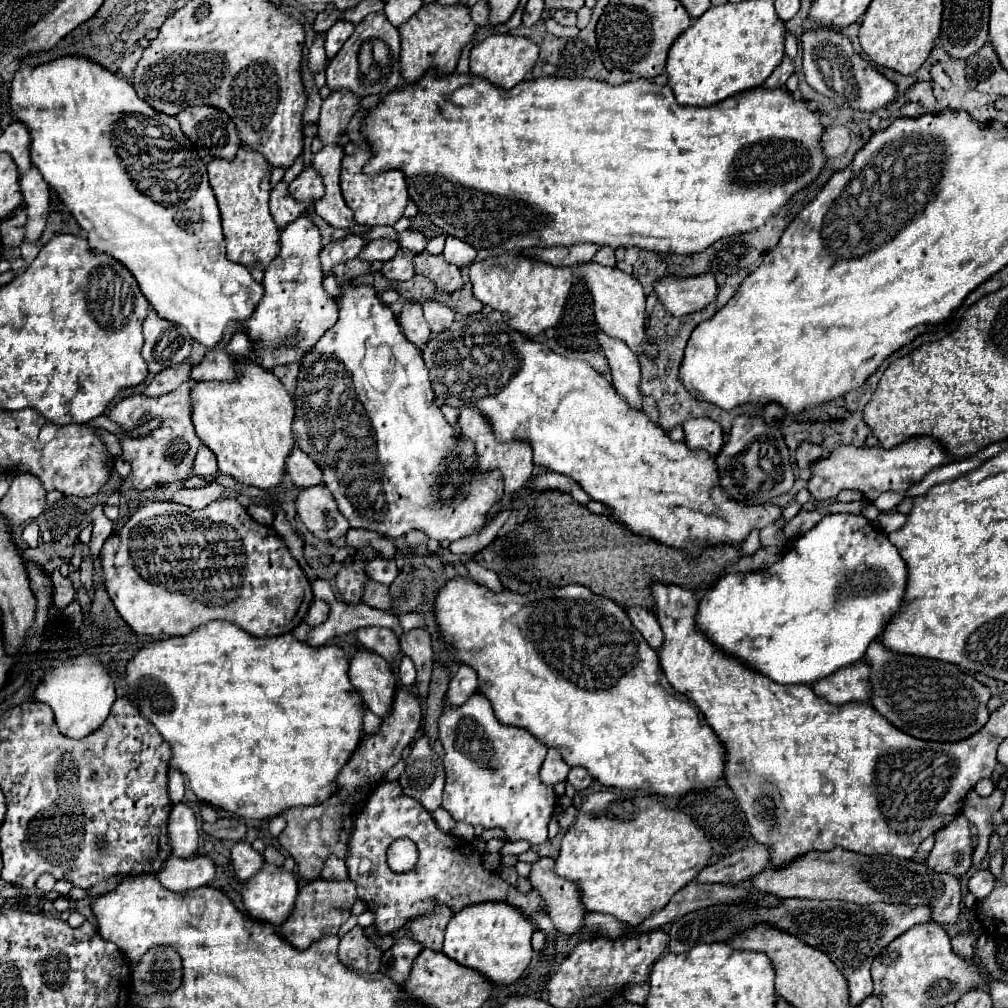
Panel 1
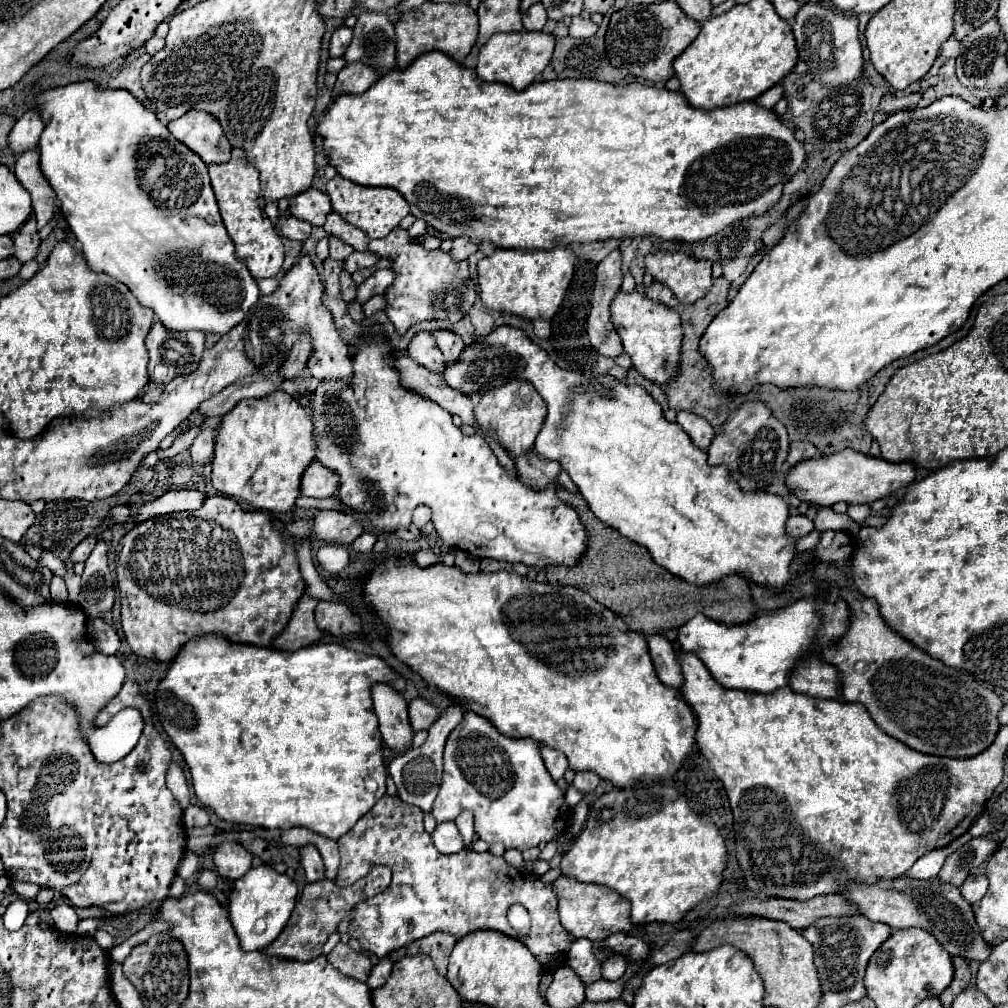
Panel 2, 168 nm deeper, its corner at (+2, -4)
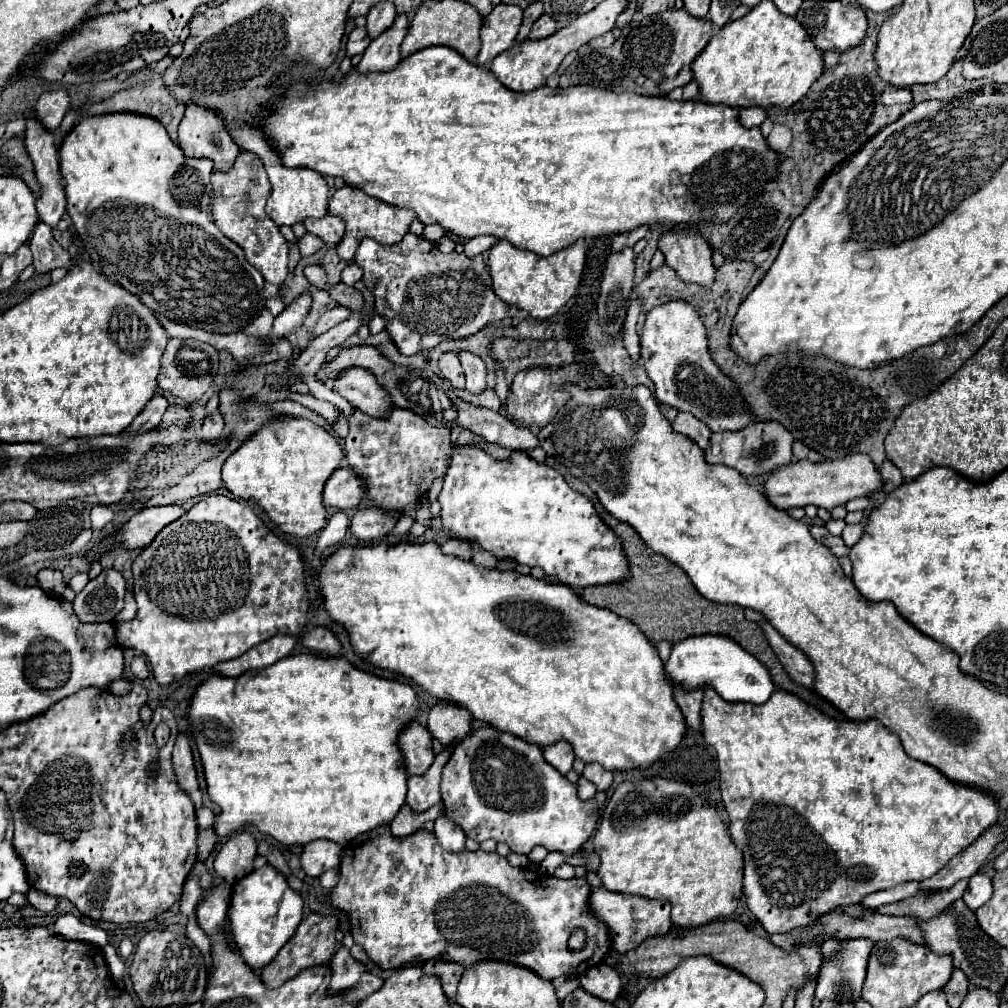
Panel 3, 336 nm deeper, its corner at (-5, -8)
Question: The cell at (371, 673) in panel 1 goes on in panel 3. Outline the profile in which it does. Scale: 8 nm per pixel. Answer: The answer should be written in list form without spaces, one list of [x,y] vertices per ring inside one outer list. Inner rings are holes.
[[[413,722],[399,732],[399,748],[409,774],[423,774],[435,758],[431,734],[419,722]]]

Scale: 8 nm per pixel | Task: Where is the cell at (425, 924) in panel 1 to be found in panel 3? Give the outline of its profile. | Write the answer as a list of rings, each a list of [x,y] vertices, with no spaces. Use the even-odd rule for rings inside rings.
[[[429,960],[429,962],[423,964],[423,972],[425,974],[439,974],[441,976],[443,992],[445,992],[445,996],[449,1000],[455,998],[457,984],[459,984],[459,978],[461,978],[463,970],[465,970],[465,966],[449,962],[449,960]]]

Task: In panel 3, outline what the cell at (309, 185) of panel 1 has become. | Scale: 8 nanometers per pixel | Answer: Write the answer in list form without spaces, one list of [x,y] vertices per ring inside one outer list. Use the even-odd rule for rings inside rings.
[[[327,212],[327,216],[319,218],[319,220],[305,220],[303,222],[307,232],[319,236],[323,242],[327,244],[337,244],[345,232],[345,224],[343,224],[343,218]]]

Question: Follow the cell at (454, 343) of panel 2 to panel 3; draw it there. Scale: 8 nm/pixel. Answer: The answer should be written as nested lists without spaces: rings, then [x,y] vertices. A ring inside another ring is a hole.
[[[457,352],[459,360],[461,360],[461,366],[463,366],[463,372],[465,372],[465,388],[469,392],[481,392],[485,390],[485,364],[479,356],[475,356],[473,352]]]

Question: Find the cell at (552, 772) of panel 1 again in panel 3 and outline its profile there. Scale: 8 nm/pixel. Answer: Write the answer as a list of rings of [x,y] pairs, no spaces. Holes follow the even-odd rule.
[[[557,742],[557,744],[551,744],[551,746],[545,746],[543,748],[543,756],[545,760],[559,770],[559,774],[567,774],[573,766],[573,748],[567,744],[567,742]]]

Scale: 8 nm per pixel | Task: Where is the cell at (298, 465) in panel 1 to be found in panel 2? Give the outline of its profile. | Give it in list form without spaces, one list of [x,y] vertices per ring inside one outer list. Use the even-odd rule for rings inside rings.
[[[318,460],[312,462],[312,466],[308,466],[308,472],[304,472],[302,476],[302,496],[330,498],[338,492],[338,486],[340,486],[338,474],[330,472]]]

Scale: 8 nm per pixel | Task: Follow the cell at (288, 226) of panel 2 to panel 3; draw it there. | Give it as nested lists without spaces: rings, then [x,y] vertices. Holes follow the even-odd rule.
[[[309,232],[305,236],[301,236],[297,242],[299,242],[299,250],[303,256],[311,256],[317,250],[321,250],[321,246],[323,246],[323,240],[319,240],[317,236],[311,236]]]

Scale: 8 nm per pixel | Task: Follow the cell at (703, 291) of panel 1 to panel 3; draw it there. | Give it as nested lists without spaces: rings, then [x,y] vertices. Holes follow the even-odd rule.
[[[665,234],[659,238],[659,250],[665,256],[665,264],[671,266],[683,282],[695,282],[703,288],[711,288],[717,270],[711,260],[711,248],[701,234]]]

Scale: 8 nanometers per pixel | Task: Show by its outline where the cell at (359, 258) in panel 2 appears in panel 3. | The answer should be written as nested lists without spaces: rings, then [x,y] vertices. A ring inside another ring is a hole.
[[[351,262],[343,272],[341,272],[341,280],[347,284],[347,286],[353,286],[357,280],[361,280],[361,268],[355,264],[355,262]]]

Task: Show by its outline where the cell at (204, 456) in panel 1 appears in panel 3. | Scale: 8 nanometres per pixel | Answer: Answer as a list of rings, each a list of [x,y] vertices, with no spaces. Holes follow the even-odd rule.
[[[215,412],[205,418],[203,422],[203,442],[217,442],[223,432],[223,416],[221,412]]]

